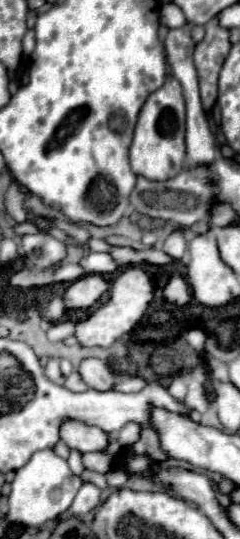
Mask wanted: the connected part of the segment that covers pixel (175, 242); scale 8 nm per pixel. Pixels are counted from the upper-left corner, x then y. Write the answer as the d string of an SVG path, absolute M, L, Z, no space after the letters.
M181 229L173 231L173 233L165 239L165 243L163 243L163 251L165 251L167 255L171 255L173 259L181 259L181 257L185 255L185 251L187 251L187 241L185 241Z

